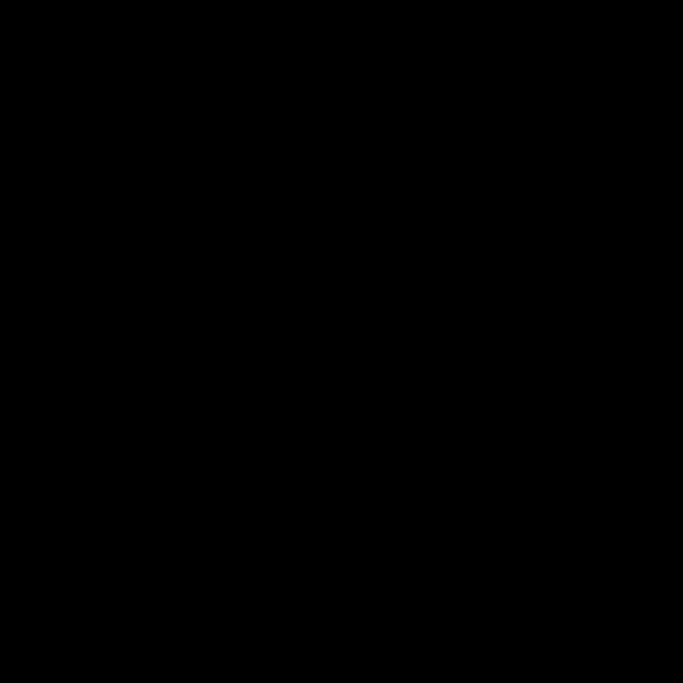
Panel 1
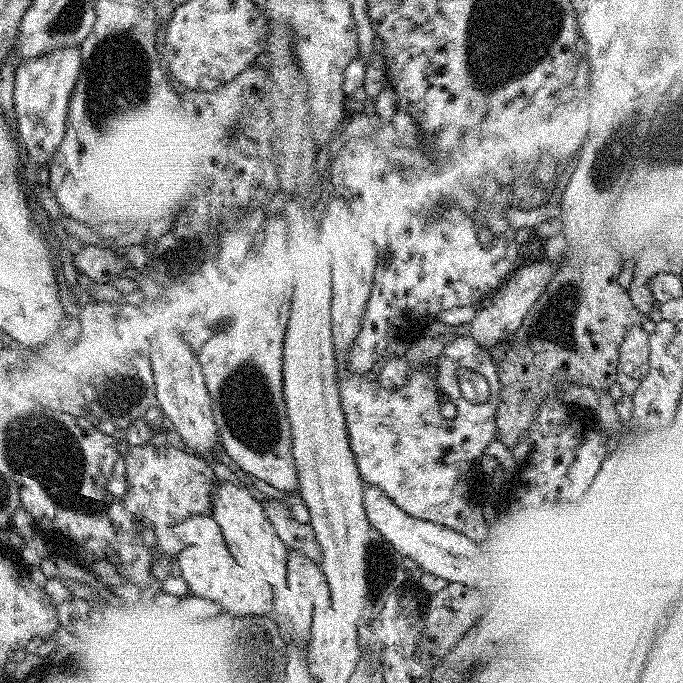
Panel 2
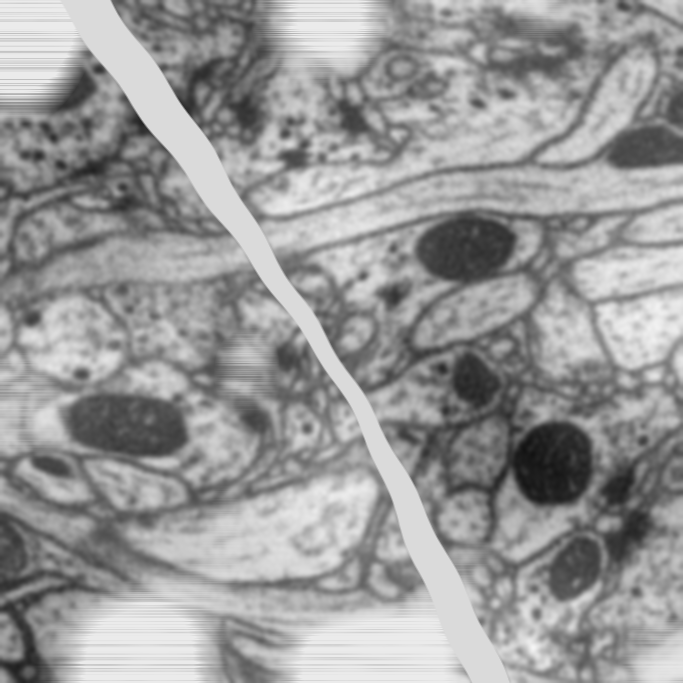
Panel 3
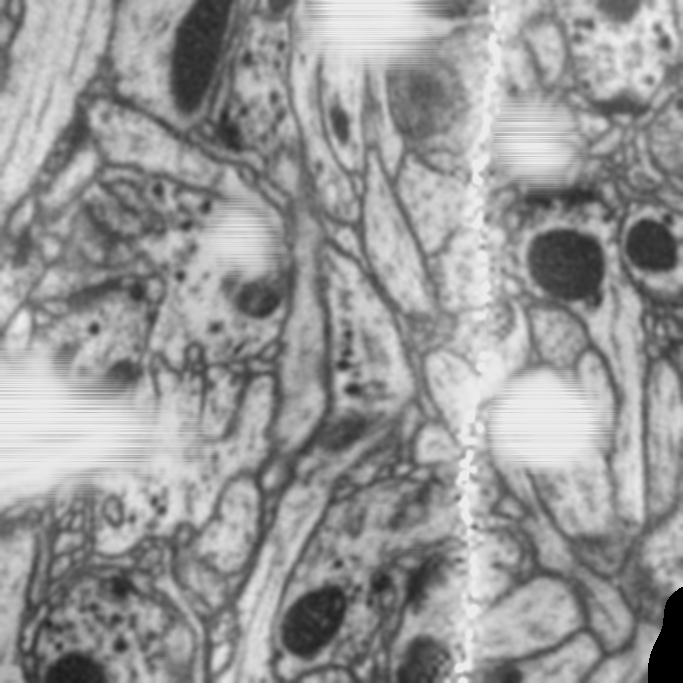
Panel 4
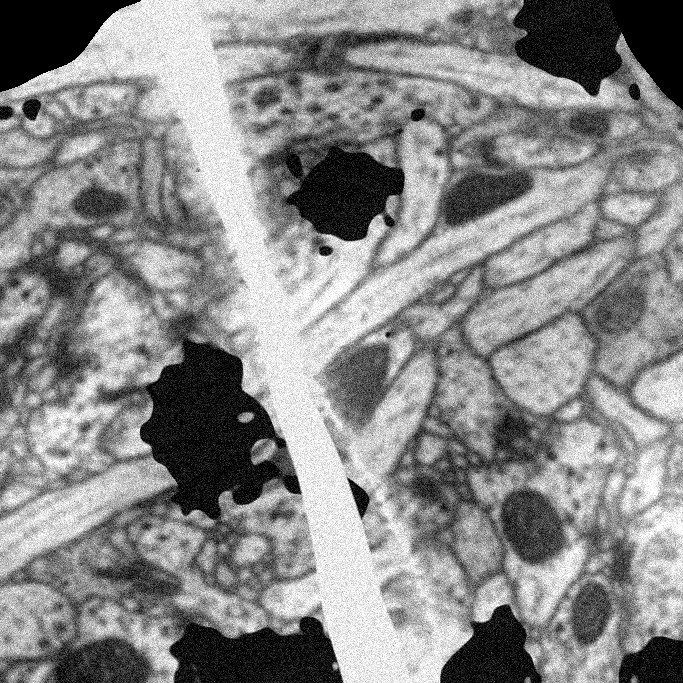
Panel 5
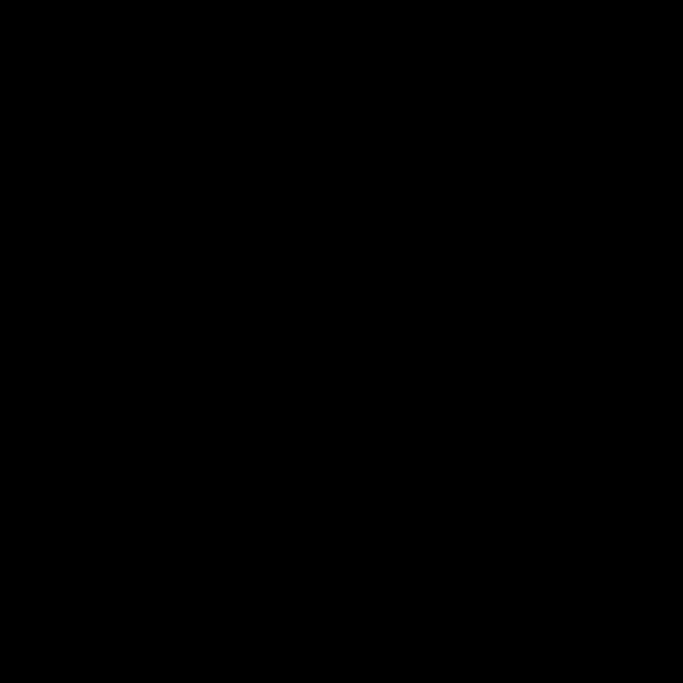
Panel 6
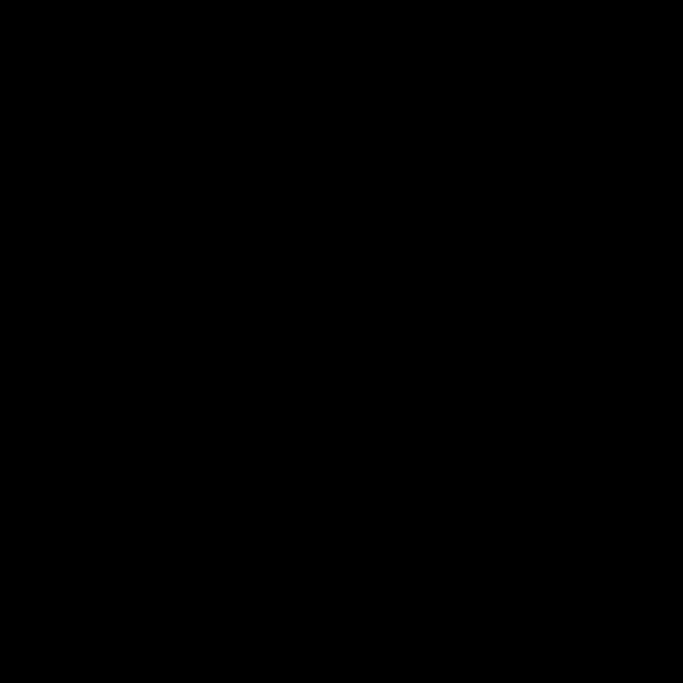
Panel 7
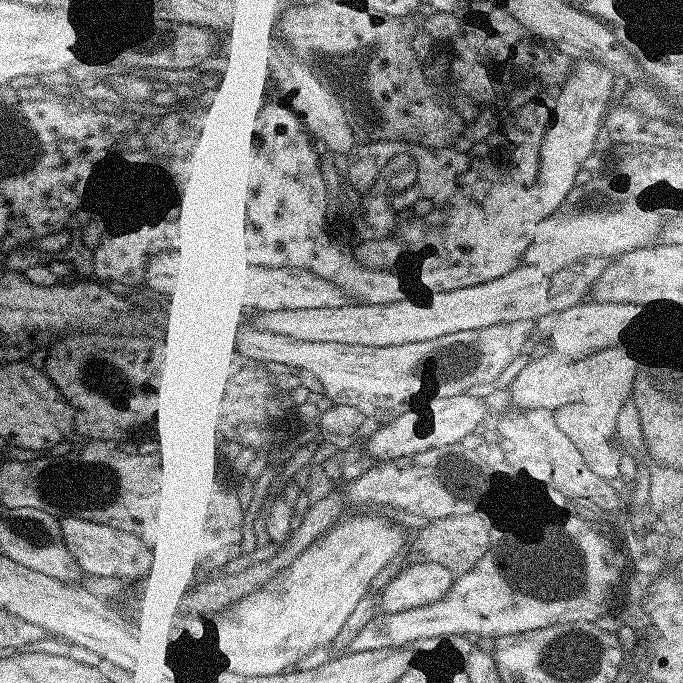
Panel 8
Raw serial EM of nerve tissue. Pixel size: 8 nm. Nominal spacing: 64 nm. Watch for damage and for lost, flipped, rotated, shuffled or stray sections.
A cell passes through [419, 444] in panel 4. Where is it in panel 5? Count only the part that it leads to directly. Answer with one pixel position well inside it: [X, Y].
[247, 553]

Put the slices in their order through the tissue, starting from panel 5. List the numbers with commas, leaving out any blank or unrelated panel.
5, 3, 2, 8, 4

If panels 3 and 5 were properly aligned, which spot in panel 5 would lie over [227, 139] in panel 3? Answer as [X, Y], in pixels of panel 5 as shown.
[47, 404]

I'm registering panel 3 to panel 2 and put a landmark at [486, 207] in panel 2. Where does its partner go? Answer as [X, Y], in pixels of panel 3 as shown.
[242, 71]

